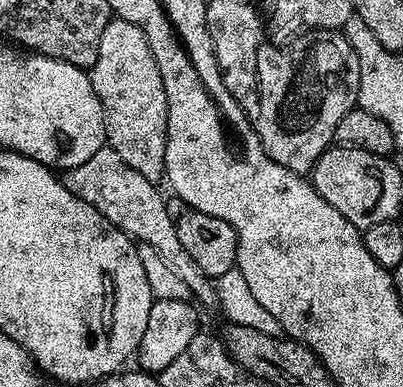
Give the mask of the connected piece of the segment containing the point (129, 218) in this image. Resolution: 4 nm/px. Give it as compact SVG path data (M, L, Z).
M107 145L101 147L99 153L95 153L89 160L83 161L83 165L64 172L63 182L75 197L99 209L99 213L103 213L103 217L107 217L107 221L111 221L111 225L118 227L124 235L137 243L146 243L151 245L151 249L156 249L159 257L163 257L170 269L186 282L190 296L202 308L217 307L217 284L203 273L203 269L199 269L199 265L195 265L187 249L179 245L175 221L171 221L166 196L161 196L162 188L158 184L147 181L147 177L142 177L136 169L131 169L131 165L127 165L127 161L123 161L123 157L119 157L119 153L115 153Z

